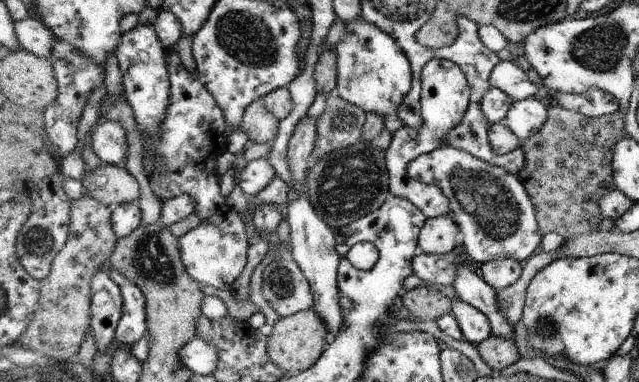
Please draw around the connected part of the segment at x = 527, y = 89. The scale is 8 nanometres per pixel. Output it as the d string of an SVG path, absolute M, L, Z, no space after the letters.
M499 61L490 73L491 88L507 92L514 101L532 98L539 87L523 72L515 61Z

